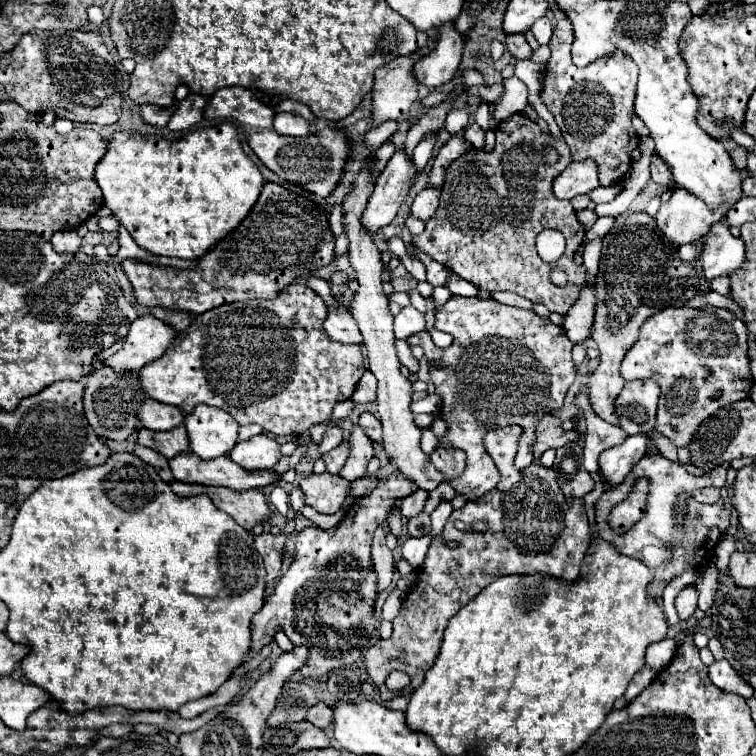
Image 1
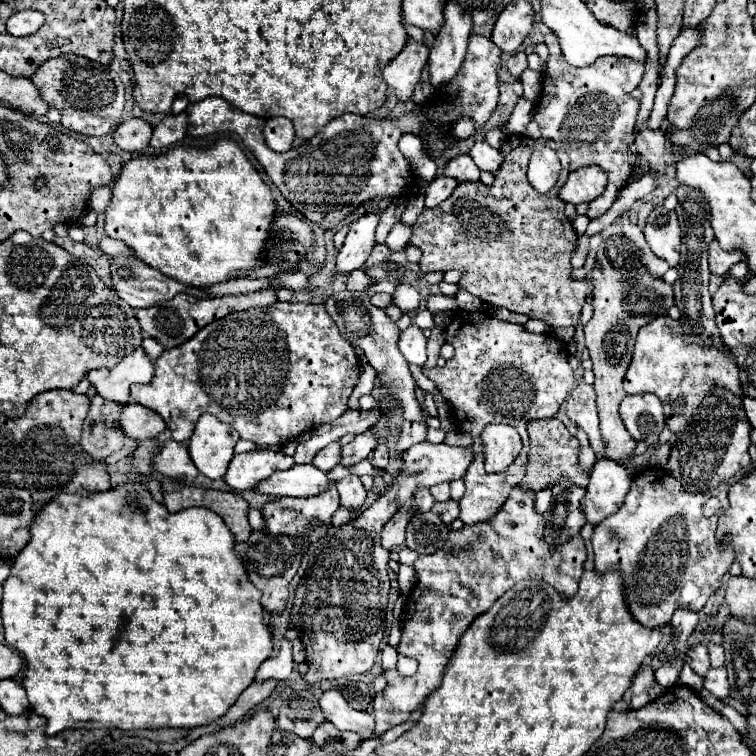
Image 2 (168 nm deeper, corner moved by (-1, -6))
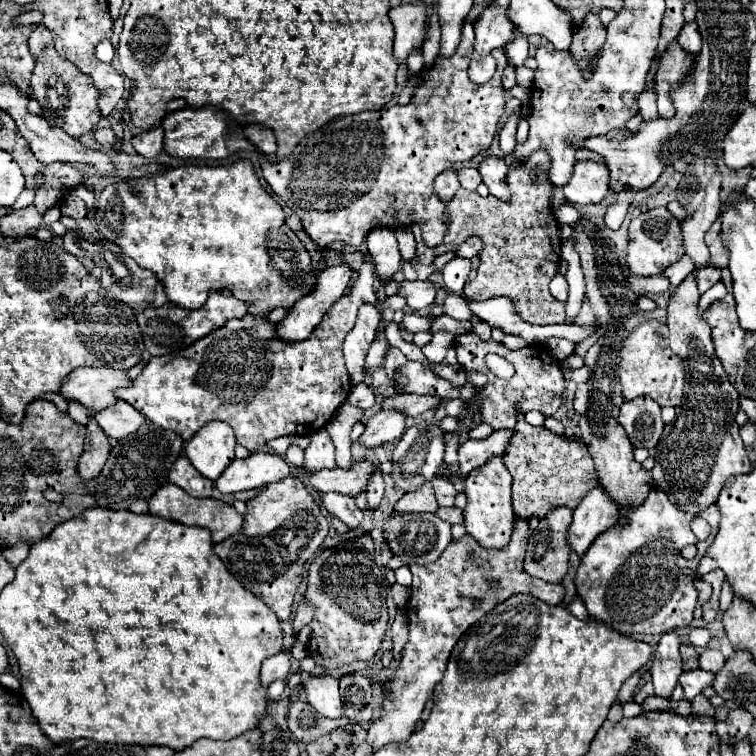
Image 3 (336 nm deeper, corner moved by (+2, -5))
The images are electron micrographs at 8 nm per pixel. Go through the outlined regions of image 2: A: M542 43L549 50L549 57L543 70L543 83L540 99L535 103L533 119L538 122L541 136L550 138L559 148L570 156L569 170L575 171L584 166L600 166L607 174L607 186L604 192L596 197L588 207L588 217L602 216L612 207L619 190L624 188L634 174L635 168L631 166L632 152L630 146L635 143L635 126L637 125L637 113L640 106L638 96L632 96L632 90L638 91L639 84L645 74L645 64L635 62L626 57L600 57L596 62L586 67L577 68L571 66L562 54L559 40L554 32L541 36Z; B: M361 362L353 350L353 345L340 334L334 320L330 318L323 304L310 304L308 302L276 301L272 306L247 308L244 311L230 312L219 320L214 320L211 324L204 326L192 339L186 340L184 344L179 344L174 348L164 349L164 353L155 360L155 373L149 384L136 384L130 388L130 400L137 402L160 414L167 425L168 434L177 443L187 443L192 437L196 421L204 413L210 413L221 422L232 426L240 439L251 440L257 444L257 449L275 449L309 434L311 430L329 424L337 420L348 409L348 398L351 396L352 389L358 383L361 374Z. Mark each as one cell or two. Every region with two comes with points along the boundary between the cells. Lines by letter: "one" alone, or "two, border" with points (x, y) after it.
A: one
B: one

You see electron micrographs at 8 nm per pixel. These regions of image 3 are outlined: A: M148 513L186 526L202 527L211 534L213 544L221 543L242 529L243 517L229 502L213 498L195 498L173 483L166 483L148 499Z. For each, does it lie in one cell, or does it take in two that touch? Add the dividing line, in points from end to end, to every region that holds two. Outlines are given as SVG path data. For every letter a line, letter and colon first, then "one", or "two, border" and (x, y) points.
A: one

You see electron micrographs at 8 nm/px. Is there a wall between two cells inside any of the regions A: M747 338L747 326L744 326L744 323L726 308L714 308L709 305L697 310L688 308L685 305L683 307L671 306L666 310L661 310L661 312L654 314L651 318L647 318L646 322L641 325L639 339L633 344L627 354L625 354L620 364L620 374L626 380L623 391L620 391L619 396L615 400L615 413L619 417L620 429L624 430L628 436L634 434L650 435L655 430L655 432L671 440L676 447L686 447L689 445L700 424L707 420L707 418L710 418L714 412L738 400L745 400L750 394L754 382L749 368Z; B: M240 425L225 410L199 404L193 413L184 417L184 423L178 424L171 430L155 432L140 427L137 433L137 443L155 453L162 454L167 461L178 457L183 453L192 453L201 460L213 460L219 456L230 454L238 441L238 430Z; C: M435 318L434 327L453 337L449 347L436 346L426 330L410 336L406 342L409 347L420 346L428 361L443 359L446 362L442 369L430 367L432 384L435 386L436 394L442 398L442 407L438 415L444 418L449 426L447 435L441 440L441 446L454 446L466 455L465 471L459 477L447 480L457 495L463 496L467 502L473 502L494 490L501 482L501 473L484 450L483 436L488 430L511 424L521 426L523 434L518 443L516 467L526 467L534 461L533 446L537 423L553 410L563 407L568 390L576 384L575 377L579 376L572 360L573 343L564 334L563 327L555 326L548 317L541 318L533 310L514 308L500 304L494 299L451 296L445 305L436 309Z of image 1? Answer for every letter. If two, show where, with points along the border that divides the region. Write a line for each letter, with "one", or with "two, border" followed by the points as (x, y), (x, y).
A: two, border (626, 381), (635, 378), (650, 378), (659, 386), (654, 429)
B: two, border (184, 423), (188, 438), (190, 452)
C: one

